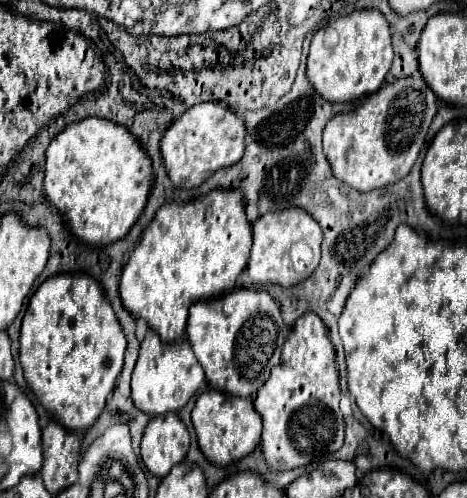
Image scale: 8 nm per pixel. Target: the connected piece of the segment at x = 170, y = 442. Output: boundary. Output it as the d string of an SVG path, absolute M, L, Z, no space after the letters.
M176 413L158 415L152 417L148 427L144 429L140 457L146 469L162 479L176 463L184 461L188 445L190 435L180 417Z

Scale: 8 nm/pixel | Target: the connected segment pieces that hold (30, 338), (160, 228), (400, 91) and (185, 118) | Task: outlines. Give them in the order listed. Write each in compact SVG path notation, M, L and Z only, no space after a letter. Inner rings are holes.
M54 275L32 295L22 319L20 363L36 399L68 431L82 433L96 423L122 371L124 351L124 331L90 275Z
M212 191L188 203L168 203L164 205L152 223L144 229L142 241L134 247L126 269L120 277L120 297L124 297L124 307L134 315L142 317L152 331L172 343L184 335L190 305L224 295L234 289L238 275L244 271L252 247L252 225L244 213L244 201L240 191Z
M420 75L396 79L394 83L382 85L380 91L366 97L356 111L336 115L334 119L328 121L324 129L324 155L332 167L332 175L358 191L372 191L404 179L418 159L418 153L426 141L426 133L434 115L436 95Z
M198 103L164 131L160 153L172 183L180 189L194 189L200 187L214 171L234 165L242 159L244 137L244 121L228 107L222 107L220 103Z

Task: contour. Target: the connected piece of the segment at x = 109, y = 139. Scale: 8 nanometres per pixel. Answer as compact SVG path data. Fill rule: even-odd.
M88 117L68 125L46 149L44 193L64 217L70 233L86 245L122 239L138 221L152 189L152 163L140 141L126 127Z

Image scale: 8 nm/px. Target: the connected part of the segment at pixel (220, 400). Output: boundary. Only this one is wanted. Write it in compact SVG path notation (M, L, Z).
M208 389L196 399L196 405L192 409L192 423L198 435L200 451L216 467L226 467L234 461L240 461L242 457L250 455L260 443L262 419L254 409L250 397L244 399L236 395L224 395L216 389Z

